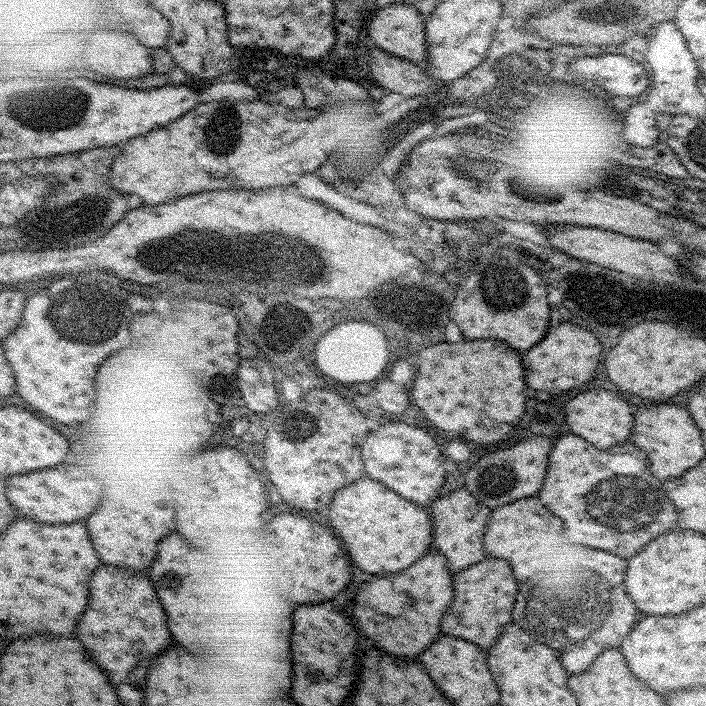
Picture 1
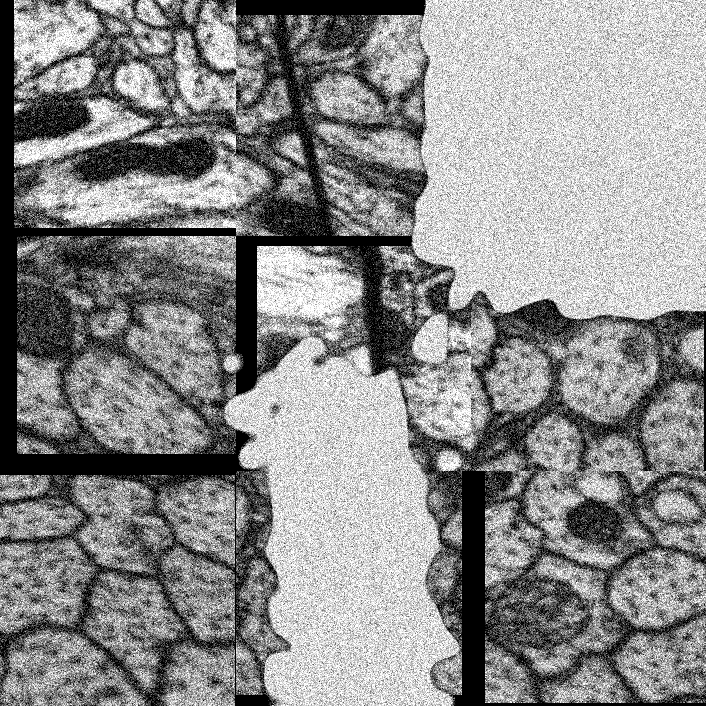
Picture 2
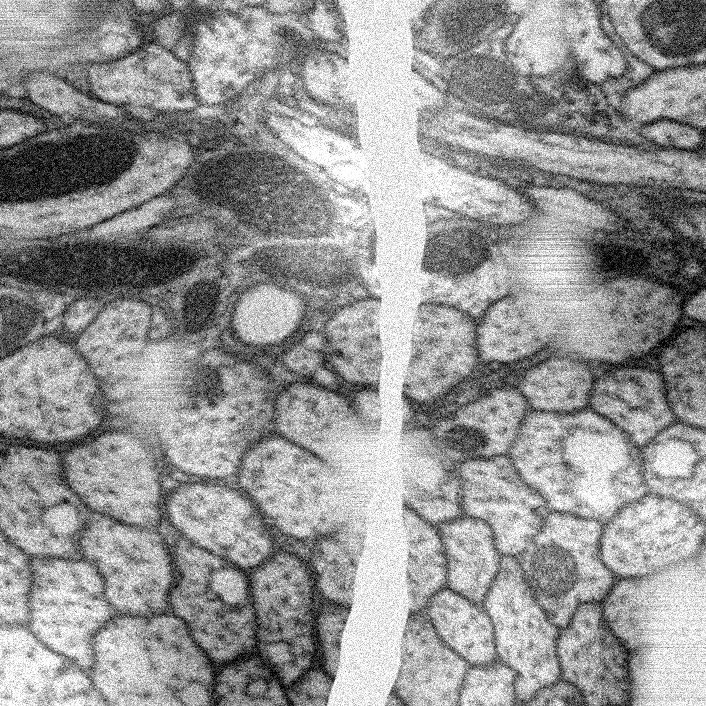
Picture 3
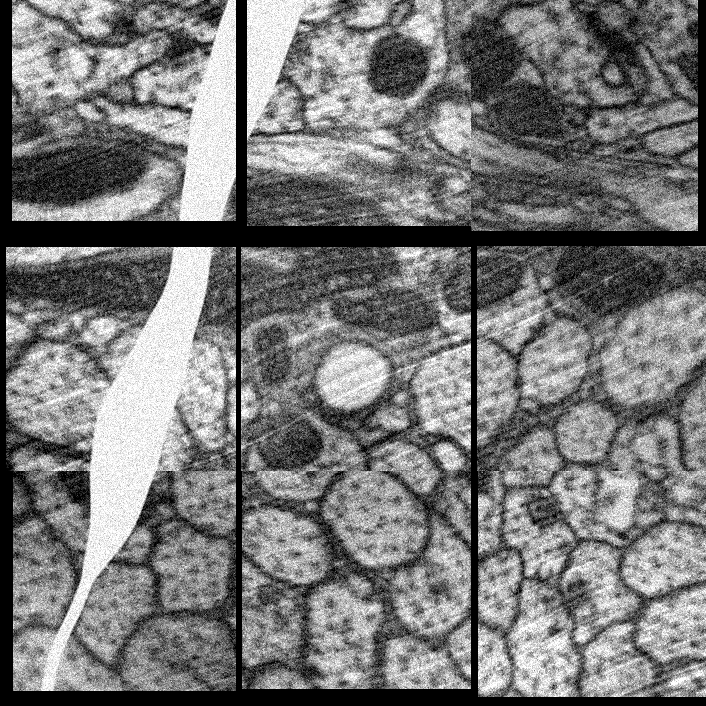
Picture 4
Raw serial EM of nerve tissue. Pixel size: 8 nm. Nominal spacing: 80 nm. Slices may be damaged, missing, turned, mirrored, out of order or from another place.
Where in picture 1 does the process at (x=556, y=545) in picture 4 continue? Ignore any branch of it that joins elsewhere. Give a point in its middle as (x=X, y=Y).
(x=530, y=537)

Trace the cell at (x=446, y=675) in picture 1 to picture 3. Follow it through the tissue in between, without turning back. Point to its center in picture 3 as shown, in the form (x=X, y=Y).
(x=452, y=616)

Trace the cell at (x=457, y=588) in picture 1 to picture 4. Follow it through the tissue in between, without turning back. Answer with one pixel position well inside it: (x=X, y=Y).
(x=498, y=597)

